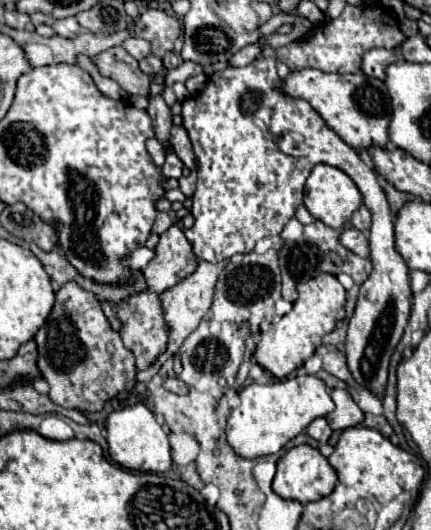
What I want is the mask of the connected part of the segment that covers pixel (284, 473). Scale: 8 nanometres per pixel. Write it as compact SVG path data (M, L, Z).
M298 445L280 457L278 471L272 481L272 491L276 495L280 495L282 499L296 499L302 505L306 505L310 501L318 501L318 499L330 495L332 489L336 487L336 481L338 481L336 471L332 469L328 459L318 449L314 449L310 445Z

